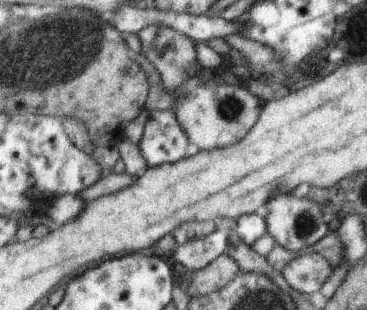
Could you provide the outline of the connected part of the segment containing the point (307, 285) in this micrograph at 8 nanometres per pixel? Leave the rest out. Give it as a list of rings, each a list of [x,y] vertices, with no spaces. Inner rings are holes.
[[[319,254],[302,255],[290,261],[281,275],[296,292],[319,291],[331,275],[332,265]]]

